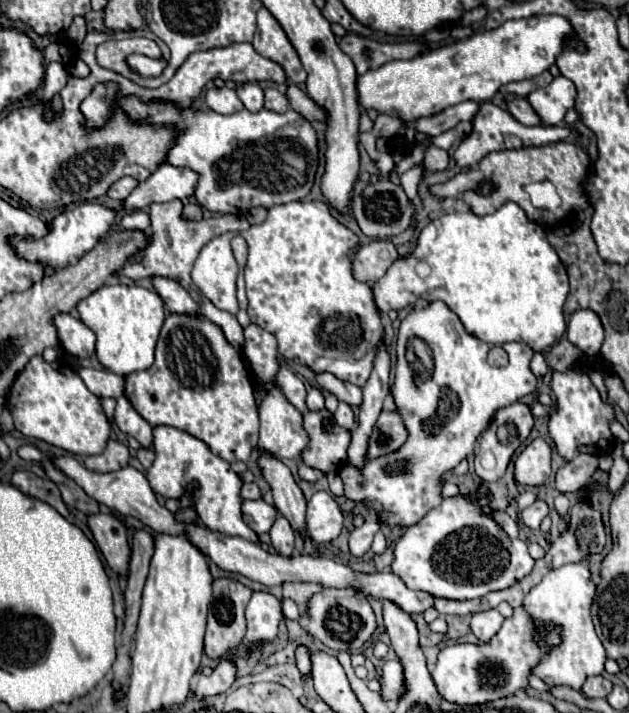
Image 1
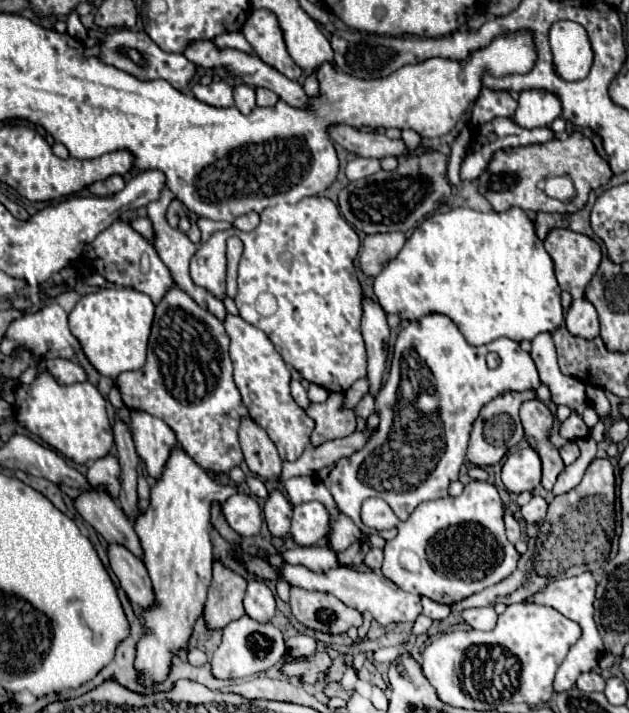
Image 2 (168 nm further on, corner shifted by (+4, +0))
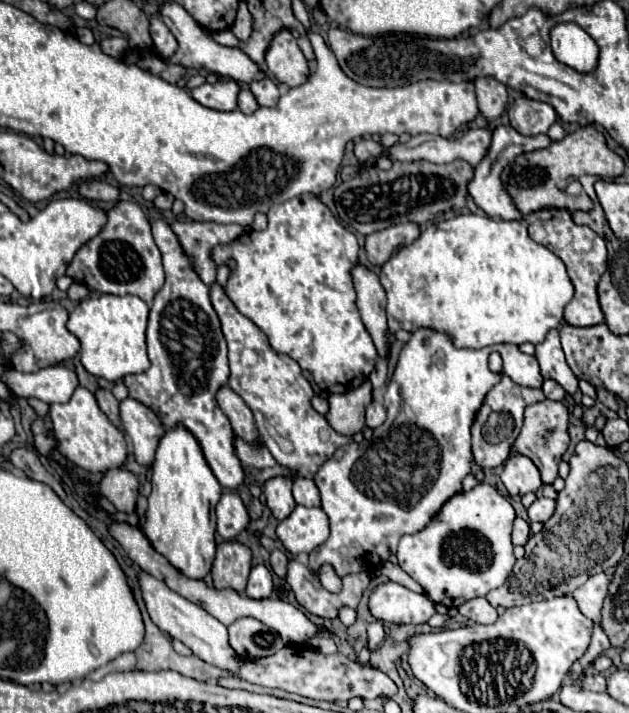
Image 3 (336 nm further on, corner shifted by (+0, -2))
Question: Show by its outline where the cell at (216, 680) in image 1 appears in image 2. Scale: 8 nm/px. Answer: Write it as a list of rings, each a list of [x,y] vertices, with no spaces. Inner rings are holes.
[[[243,615],[223,629],[223,641],[211,657],[211,673],[217,679],[239,679],[247,675],[257,675],[279,663],[283,655],[287,655],[287,647],[283,643],[281,631],[271,623],[257,623],[251,617]]]

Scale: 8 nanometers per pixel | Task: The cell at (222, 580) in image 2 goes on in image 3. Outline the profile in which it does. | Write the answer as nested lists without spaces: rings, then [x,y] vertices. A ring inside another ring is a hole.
[[[223,541],[217,545],[211,575],[217,589],[245,591],[247,575],[251,569],[251,549],[239,541]]]

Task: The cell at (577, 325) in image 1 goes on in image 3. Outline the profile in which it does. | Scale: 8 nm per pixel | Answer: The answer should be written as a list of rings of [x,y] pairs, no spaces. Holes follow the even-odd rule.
[[[539,209],[531,215],[525,217],[529,223],[529,235],[535,243],[545,245],[551,253],[555,253],[567,267],[569,279],[575,285],[575,297],[573,301],[565,307],[565,321],[567,325],[577,325],[577,327],[589,327],[603,323],[603,311],[597,301],[597,283],[599,277],[607,269],[607,247],[605,241],[585,225],[577,225],[567,209]]]

